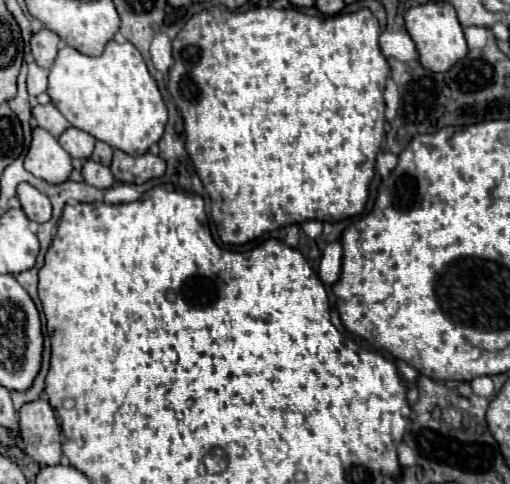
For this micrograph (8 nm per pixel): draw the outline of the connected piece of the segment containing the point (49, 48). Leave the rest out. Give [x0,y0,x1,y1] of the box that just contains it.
[30,29,60,69]

